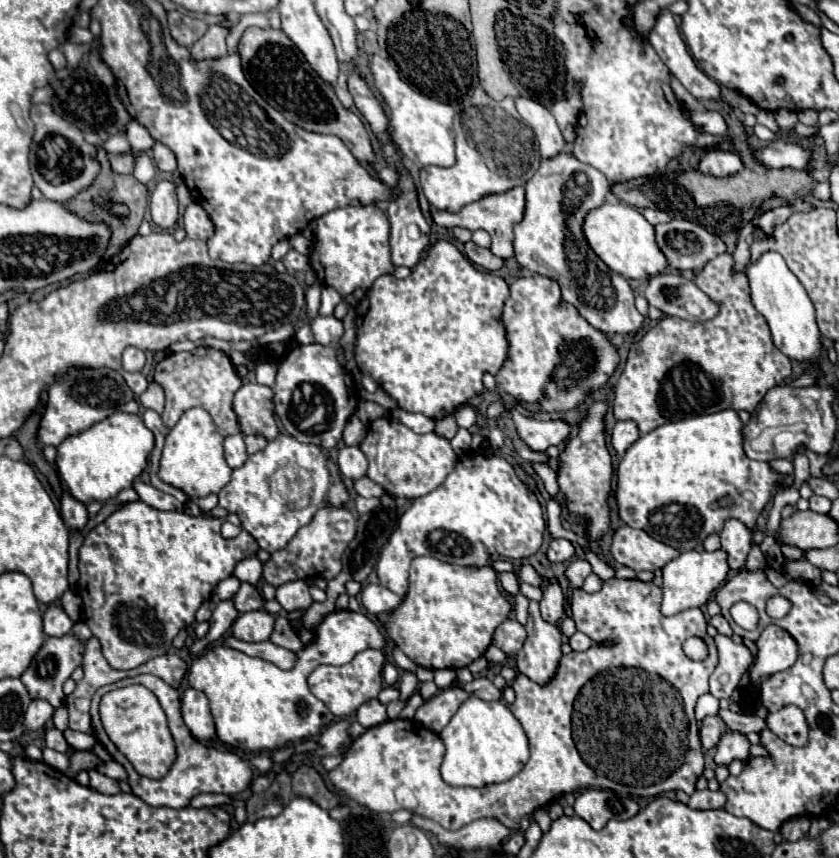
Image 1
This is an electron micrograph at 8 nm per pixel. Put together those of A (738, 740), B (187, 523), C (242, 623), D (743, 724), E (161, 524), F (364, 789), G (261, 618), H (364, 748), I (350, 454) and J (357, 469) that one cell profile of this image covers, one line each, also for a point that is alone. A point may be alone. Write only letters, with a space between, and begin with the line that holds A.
A
B E
C G
D
F H
I J

